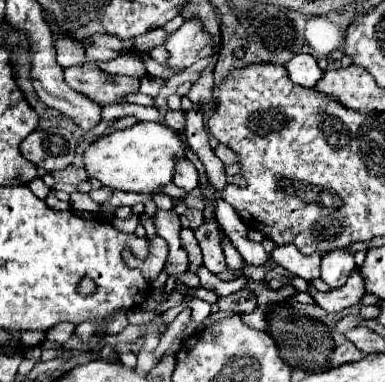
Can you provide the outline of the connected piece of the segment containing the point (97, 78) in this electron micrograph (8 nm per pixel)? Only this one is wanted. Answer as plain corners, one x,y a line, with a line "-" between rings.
84,63
78,67
64,69
64,81
78,93
88,95
98,105
120,103
120,97
126,93
136,93
140,81
136,77
108,75
98,69
96,63

